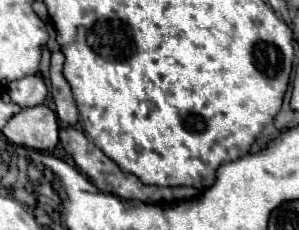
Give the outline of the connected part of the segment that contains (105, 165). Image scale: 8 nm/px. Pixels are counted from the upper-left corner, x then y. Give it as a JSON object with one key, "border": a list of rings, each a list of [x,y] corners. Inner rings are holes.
{"border":[[[69,127],[63,129],[59,133],[61,143],[65,147],[67,153],[71,153],[71,157],[75,159],[77,167],[89,175],[89,179],[101,189],[101,191],[111,191],[115,195],[119,195],[121,199],[139,199],[145,203],[167,203],[167,201],[183,201],[183,199],[191,199],[195,197],[199,191],[195,187],[155,187],[155,185],[143,185],[133,173],[125,173],[119,169],[119,165],[115,165],[113,159],[109,159],[93,141],[89,141],[81,131]]]}

